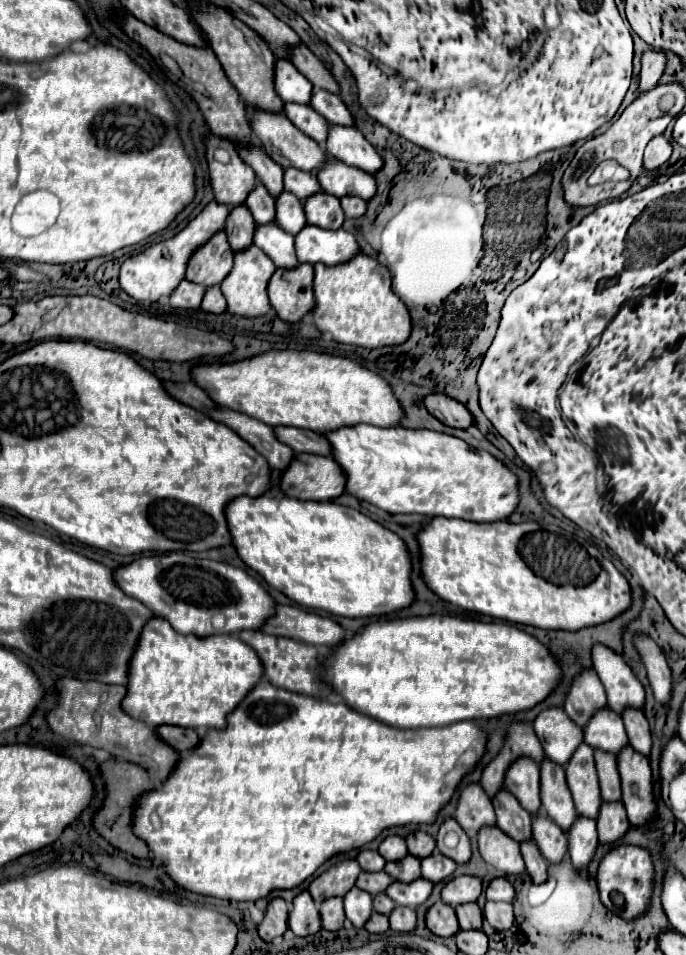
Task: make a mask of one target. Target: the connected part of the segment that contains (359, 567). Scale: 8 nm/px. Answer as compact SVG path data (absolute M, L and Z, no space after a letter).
M240 497L226 507L232 541L242 561L260 573L268 585L282 591L302 607L322 609L340 617L378 617L414 603L416 593L412 587L412 557L406 543L390 529L370 519L368 515L342 507L330 501L300 501L300 499L274 499L274 497Z

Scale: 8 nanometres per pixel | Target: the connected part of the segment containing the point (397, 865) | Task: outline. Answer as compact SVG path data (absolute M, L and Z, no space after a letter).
M408 855L402 861L394 861L394 863L386 863L384 869L388 875L392 875L392 879L402 881L402 883L410 883L416 881L420 875L420 861L416 861L416 857Z

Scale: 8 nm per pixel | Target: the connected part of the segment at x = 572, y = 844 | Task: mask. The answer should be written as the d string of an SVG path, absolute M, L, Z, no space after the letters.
M578 817L576 825L572 825L572 829L568 831L568 851L570 851L574 869L578 871L586 869L594 859L596 847L598 847L596 823L584 817Z

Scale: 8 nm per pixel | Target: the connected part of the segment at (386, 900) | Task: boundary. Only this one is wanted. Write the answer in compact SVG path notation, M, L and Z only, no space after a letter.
M382 893L380 897L374 897L374 911L376 911L376 913L390 915L394 909L396 909L396 903L394 903L386 893Z

